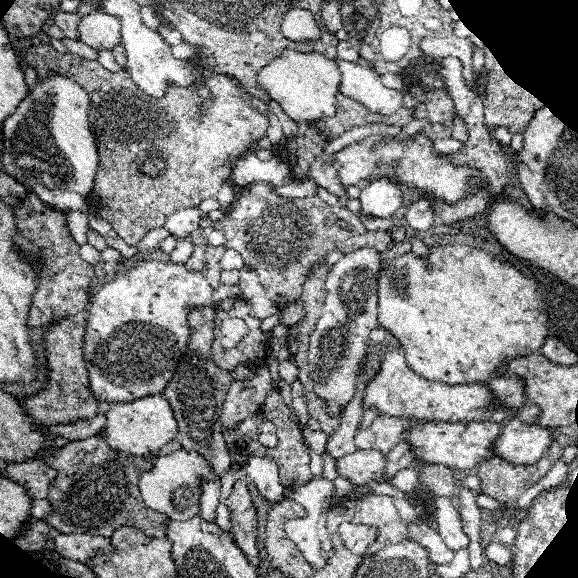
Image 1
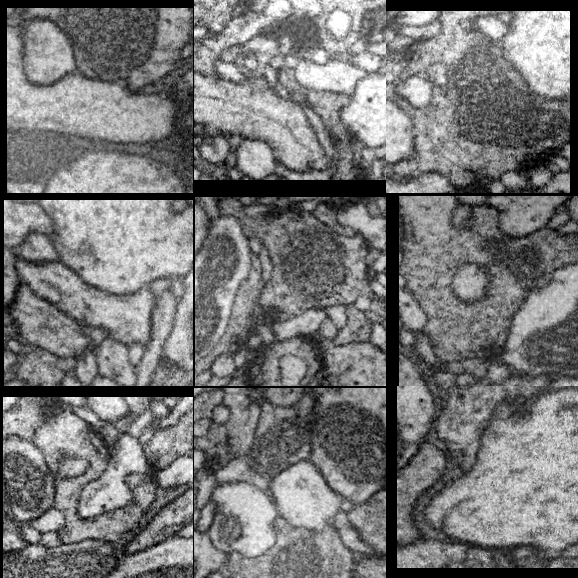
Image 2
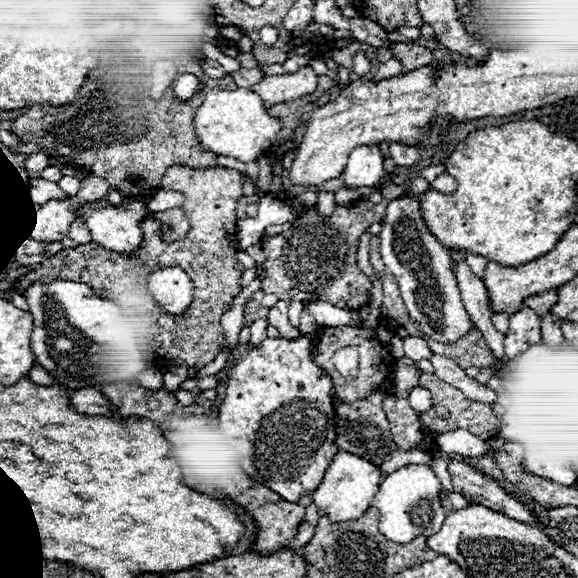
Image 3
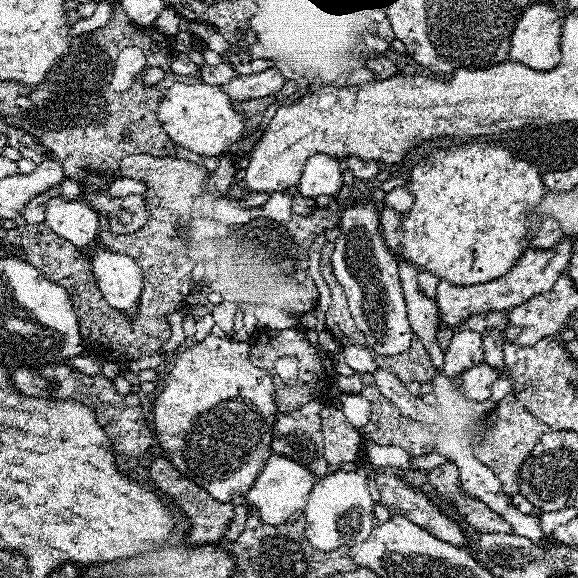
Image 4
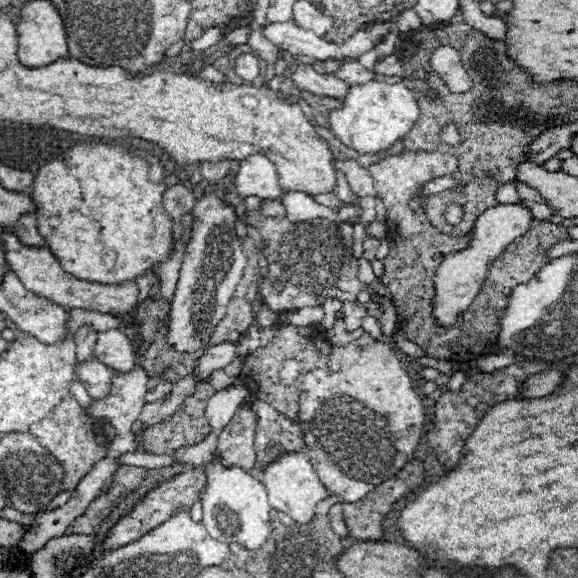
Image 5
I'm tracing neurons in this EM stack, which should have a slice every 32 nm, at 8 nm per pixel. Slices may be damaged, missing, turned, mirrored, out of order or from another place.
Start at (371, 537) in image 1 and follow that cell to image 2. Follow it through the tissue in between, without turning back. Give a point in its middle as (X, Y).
(75, 466)

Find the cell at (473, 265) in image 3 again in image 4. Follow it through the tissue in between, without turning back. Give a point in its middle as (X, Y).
(428, 283)

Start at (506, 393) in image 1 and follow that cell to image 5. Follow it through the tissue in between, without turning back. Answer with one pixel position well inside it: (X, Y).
(25, 229)

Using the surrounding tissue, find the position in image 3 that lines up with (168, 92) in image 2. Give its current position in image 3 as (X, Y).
(449, 69)

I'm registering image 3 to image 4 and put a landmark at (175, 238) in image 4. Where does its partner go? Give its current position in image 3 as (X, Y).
(223, 243)

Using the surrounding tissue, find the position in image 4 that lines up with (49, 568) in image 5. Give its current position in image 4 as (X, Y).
(528, 568)

